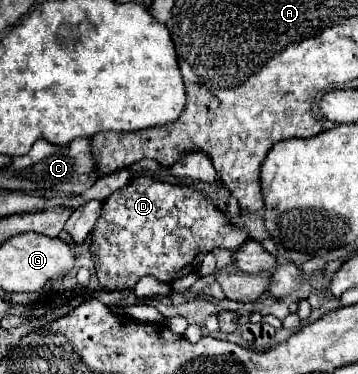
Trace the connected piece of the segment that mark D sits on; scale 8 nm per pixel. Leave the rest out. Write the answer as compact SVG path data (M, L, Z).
M135 176L135 178L127 184L127 188L121 188L121 190L117 190L117 192L113 192L113 194L103 202L103 210L101 210L101 216L99 216L97 224L95 224L95 228L93 228L93 236L95 236L95 240L93 240L93 246L90 246L90 254L93 264L95 264L97 280L99 280L99 284L101 284L105 290L115 292L115 290L131 290L143 276L153 276L153 278L157 278L159 282L173 282L173 280L177 280L177 278L181 278L181 276L187 276L187 274L191 274L191 272L197 270L197 260L199 260L199 266L201 266L201 262L203 262L201 256L203 256L203 254L211 252L213 248L231 248L231 250L233 250L233 248L239 248L239 246L247 240L249 234L247 234L245 228L231 226L231 224L229 224L229 218L227 218L211 200L207 200L201 192L197 192L195 188L189 188L189 186L173 186L173 184L161 182L161 180L157 180L157 178L149 178L149 176Z

